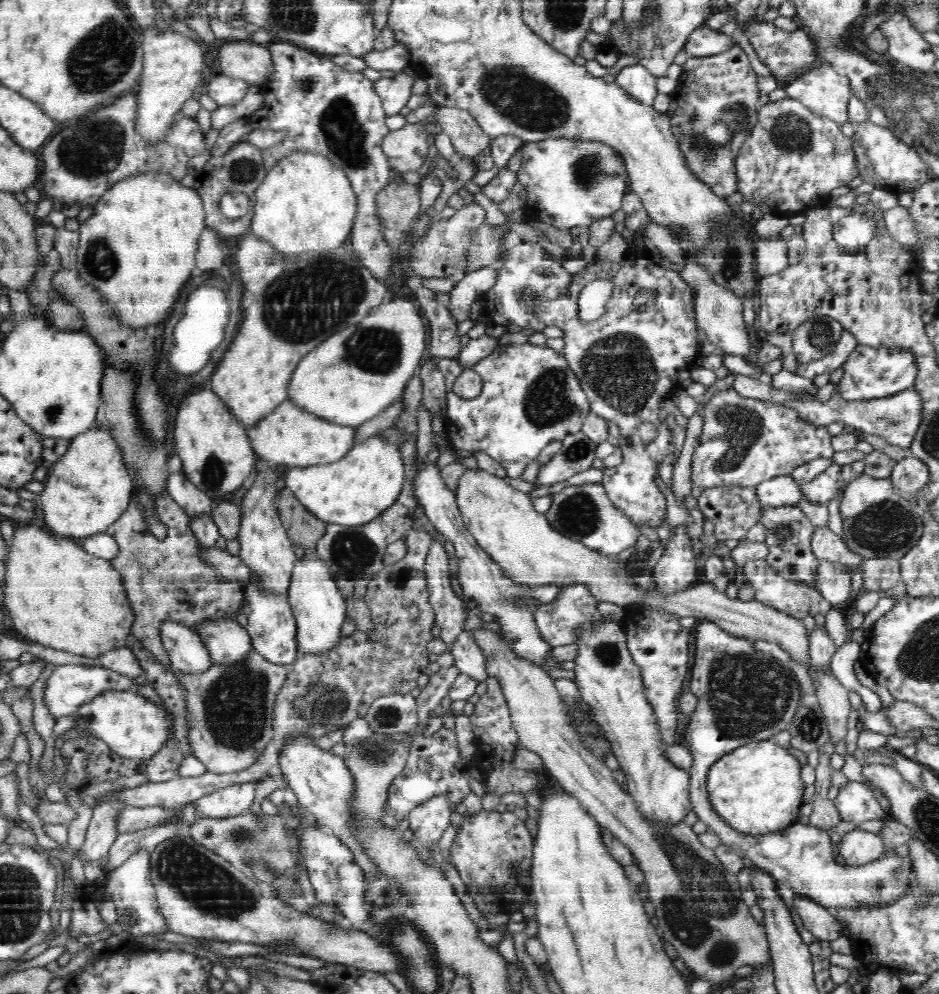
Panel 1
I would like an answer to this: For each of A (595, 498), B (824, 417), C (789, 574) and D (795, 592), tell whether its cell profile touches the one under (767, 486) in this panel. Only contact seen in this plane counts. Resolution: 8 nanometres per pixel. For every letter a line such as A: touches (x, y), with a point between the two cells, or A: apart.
A: apart
B: apart
C: touches (778, 505)
D: apart

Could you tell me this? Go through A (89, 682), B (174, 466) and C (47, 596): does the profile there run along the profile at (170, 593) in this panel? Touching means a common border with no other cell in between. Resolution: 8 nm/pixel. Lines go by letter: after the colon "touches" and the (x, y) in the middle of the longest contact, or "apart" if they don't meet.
A: apart
B: touches (177, 503)
C: touches (125, 595)

